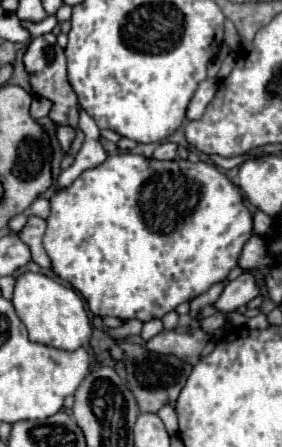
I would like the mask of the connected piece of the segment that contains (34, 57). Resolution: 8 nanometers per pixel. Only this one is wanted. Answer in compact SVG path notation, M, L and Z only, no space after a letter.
M49 32L49 34L43 34L43 36L33 38L33 42L31 42L29 48L27 48L27 54L25 54L23 62L25 62L27 72L31 74L31 86L33 86L35 96L49 98L49 100L53 102L53 110L51 110L49 118L51 118L53 122L57 122L57 124L71 126L71 128L75 128L75 132L77 132L75 142L73 142L71 148L69 148L69 154L67 154L67 156L63 158L63 162L61 162L61 168L65 170L65 168L69 168L69 166L73 164L73 160L75 160L75 156L77 156L77 152L79 152L79 148L81 148L81 144L85 142L85 134L81 134L81 130L77 130L77 118L79 118L77 106L79 106L79 104L77 104L77 96L75 96L75 92L73 92L73 88L71 88L71 84L69 84L69 80L67 80L65 54L63 54L63 48L57 46L55 34Z

